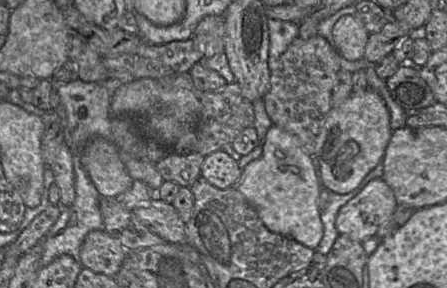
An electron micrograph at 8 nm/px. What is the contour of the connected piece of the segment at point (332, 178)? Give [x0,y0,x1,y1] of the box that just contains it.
[316,88,392,194]

